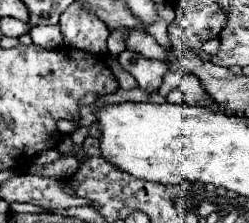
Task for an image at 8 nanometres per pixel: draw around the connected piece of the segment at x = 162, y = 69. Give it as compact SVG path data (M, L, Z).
M126 49L118 57L120 65L134 75L138 81L138 87L144 91L156 91L162 85L164 73L170 69L168 61L158 61L158 59L144 59L140 53Z

